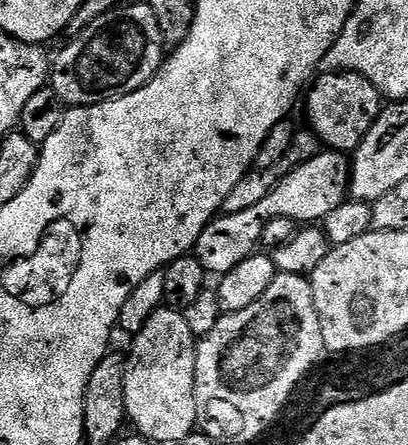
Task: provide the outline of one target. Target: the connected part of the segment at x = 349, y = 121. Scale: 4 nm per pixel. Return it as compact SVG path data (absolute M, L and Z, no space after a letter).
M321 72L312 79L303 98L305 114L312 130L328 149L352 152L371 128L383 109L383 96L362 74L352 72Z

